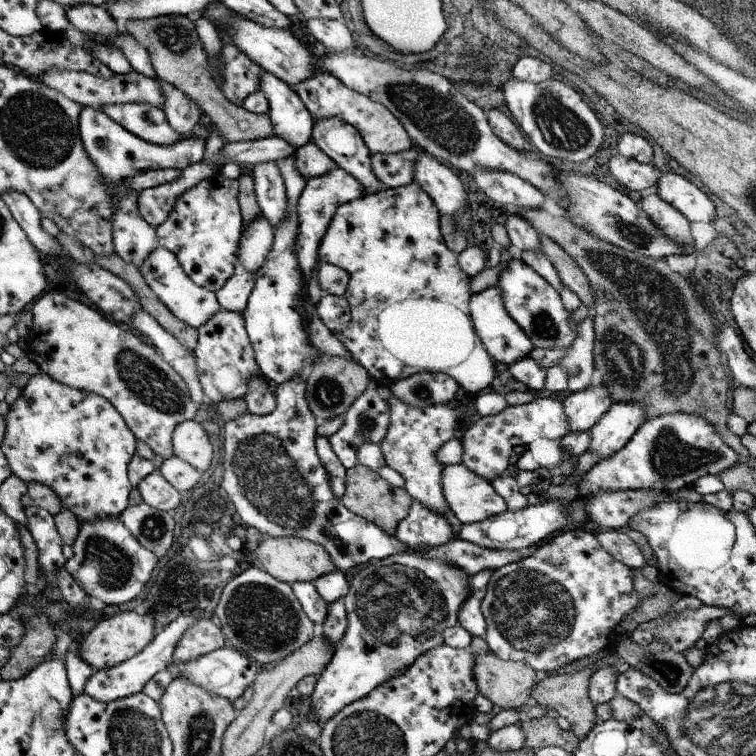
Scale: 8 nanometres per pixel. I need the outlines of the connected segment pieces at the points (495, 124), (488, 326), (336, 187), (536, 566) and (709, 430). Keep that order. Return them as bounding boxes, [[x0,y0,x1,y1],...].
[[486,110,533,153],[469,286,534,366],[295,167,363,286],[481,530,642,674],[579,413,744,497]]

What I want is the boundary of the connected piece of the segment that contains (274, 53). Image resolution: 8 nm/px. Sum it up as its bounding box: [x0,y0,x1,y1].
[202,1,318,89]

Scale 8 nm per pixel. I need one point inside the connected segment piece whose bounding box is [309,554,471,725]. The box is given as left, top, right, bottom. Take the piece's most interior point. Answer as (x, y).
(397, 608)

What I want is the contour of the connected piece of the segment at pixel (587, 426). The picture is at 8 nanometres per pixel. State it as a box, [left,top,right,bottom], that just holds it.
[563,378,611,432]

